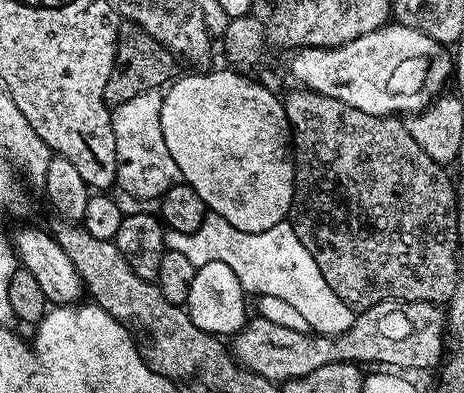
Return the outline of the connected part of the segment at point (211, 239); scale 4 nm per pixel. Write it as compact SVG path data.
M208 214L204 216L195 232L181 234L168 231L166 237L168 249L177 254L185 254L185 258L189 258L189 262L193 262L195 269L205 266L209 262L223 262L225 266L229 266L229 270L233 270L233 274L237 274L244 293L260 292L263 296L276 296L277 299L284 300L308 324L304 325L312 333L321 336L337 336L349 330L349 326L353 326L357 315L356 309L341 302L341 298L337 298L337 294L333 294L333 290L329 290L329 282L325 282L325 278L321 278L321 270L317 270L317 262L313 262L313 254L309 254L309 250L305 250L301 238L297 238L295 228L290 222L269 226L269 230L264 232L242 232L229 226L229 222L225 222L225 218Z

